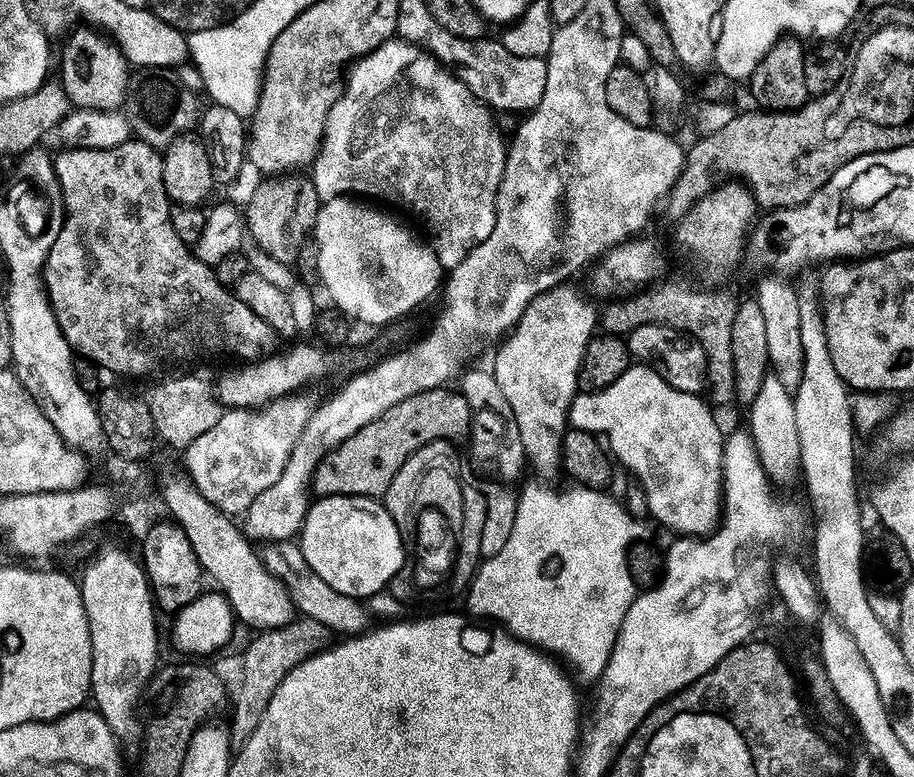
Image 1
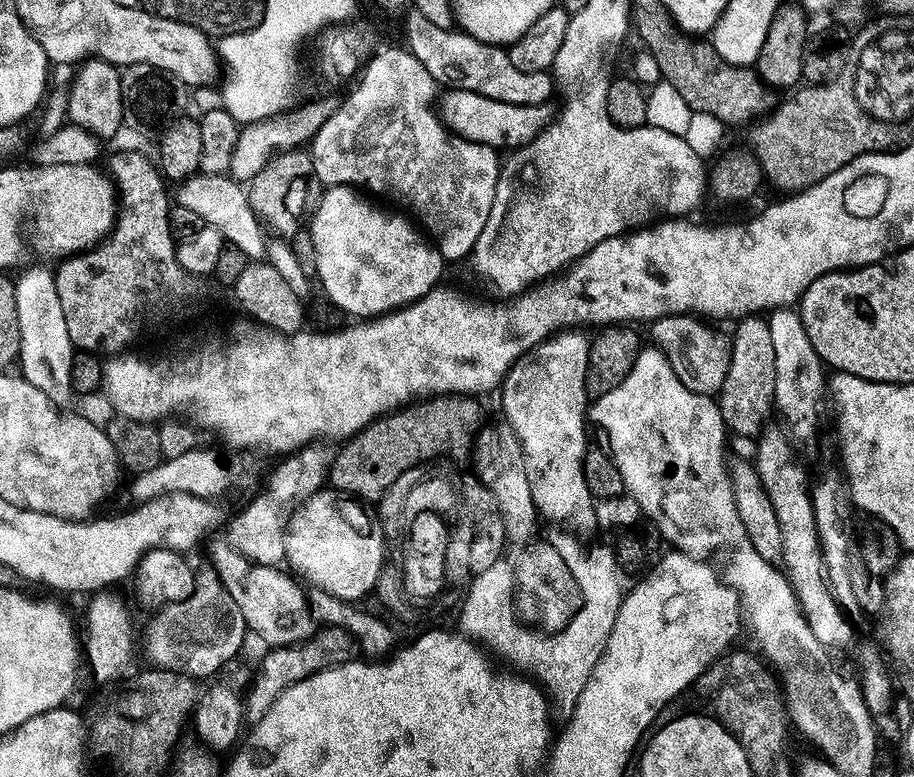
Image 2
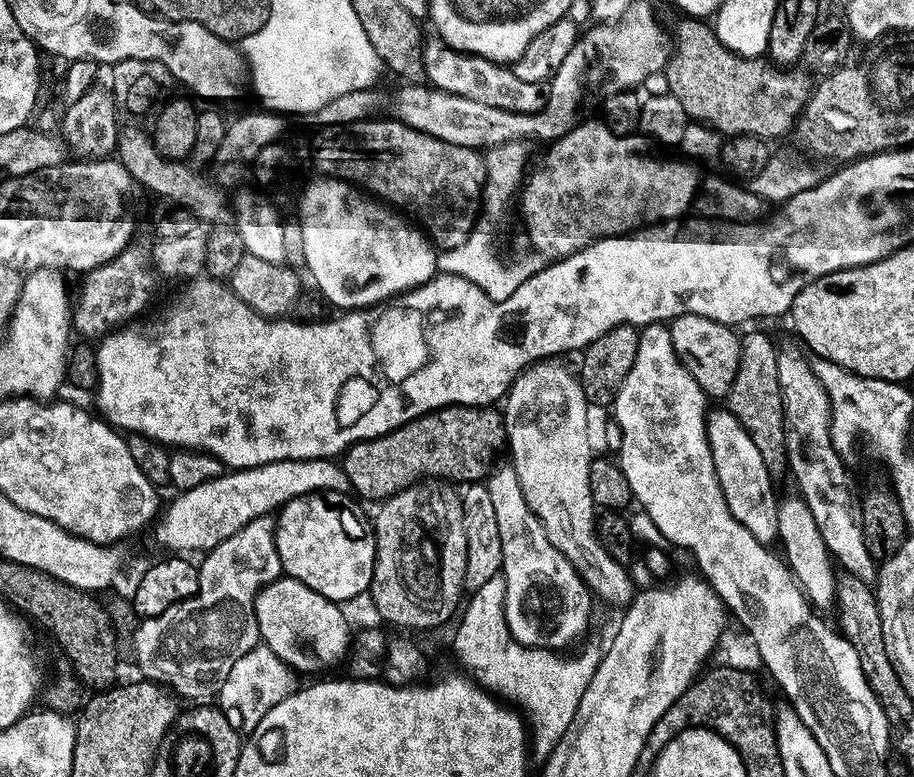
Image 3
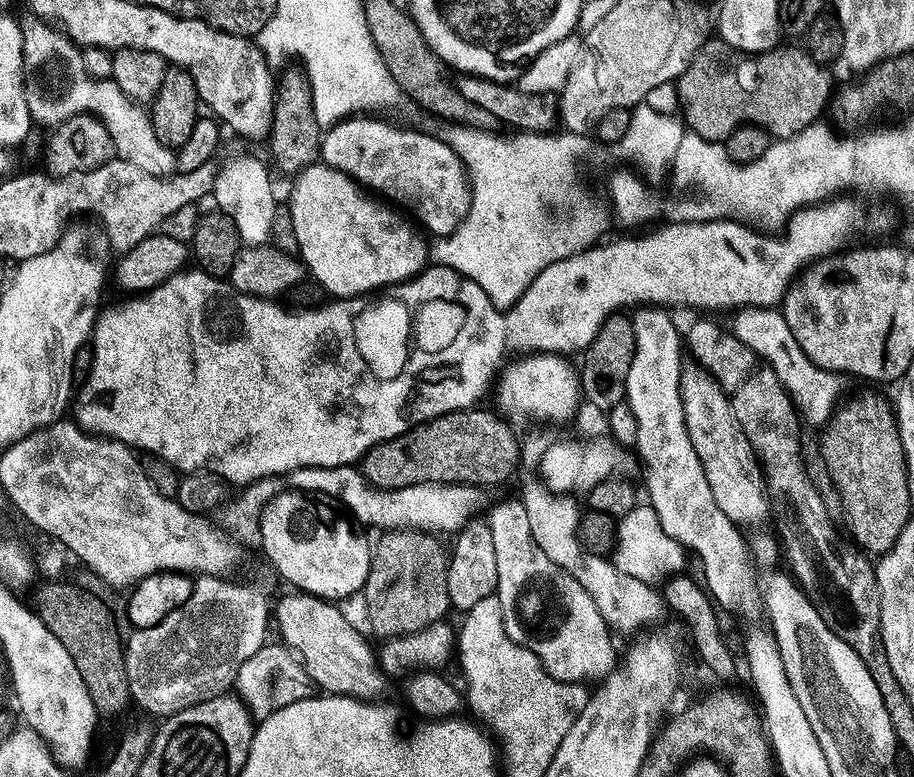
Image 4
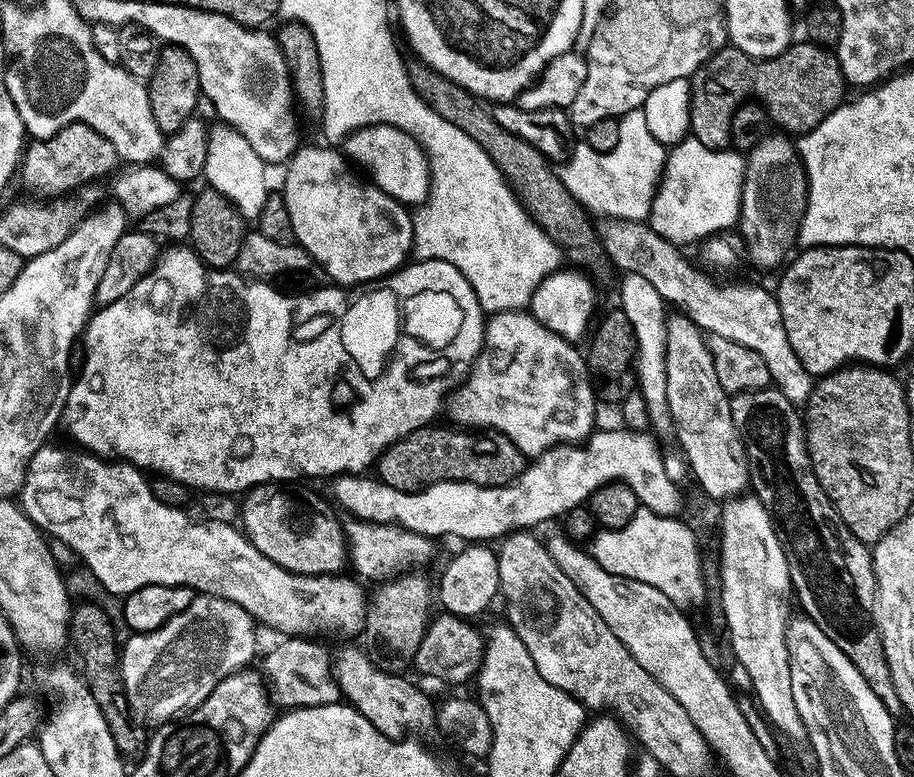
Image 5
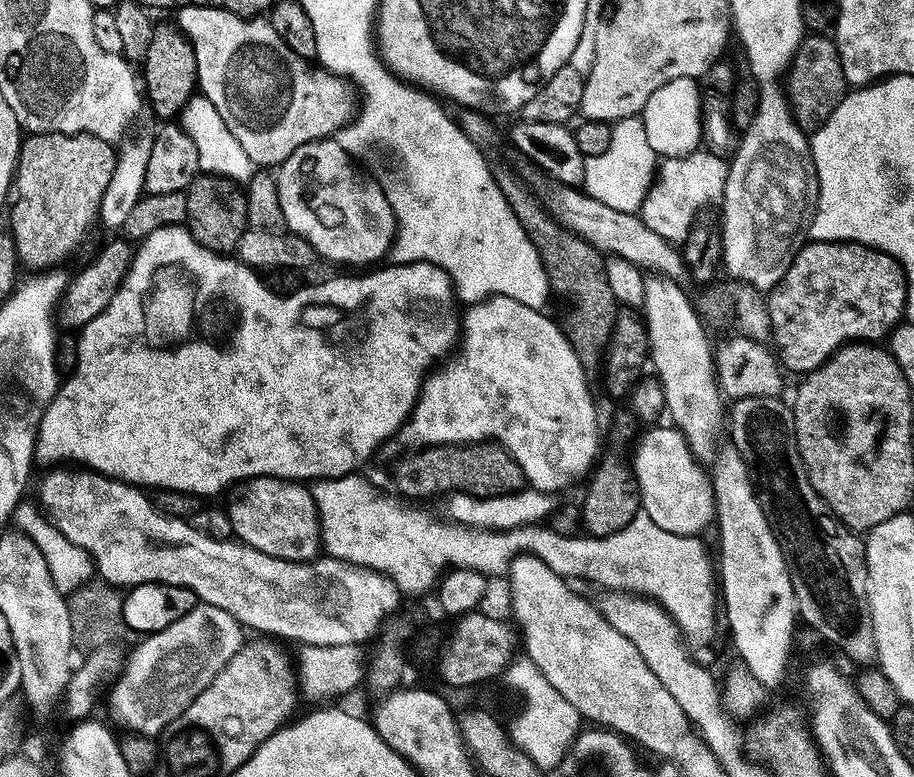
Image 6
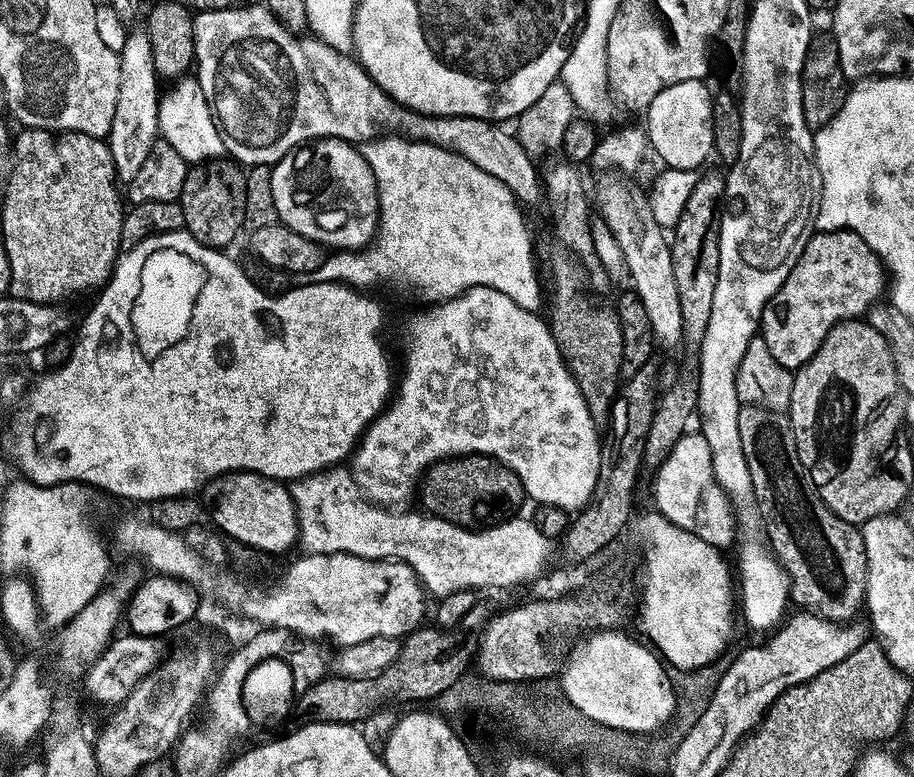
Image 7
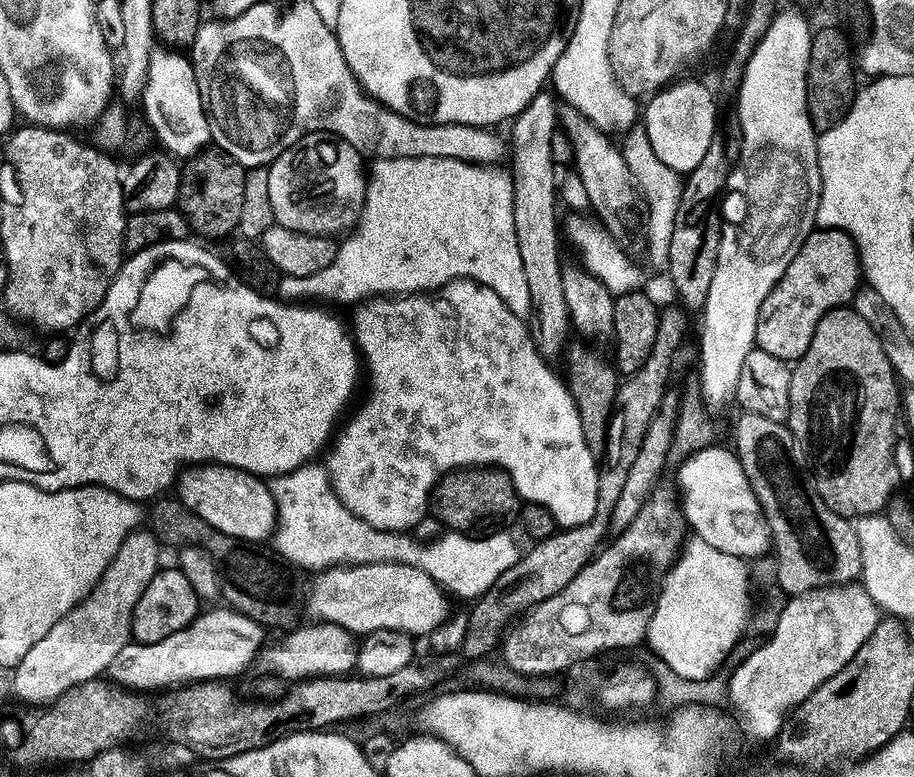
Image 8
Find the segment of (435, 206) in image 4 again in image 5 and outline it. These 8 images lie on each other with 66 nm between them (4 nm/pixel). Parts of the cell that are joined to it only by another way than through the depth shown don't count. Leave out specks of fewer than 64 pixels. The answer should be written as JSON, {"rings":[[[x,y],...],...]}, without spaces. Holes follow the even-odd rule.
{"rings":[[[395,124],[366,125],[349,133],[342,143],[342,151],[357,169],[368,171],[366,176],[371,183],[393,196],[399,204],[419,206],[427,200],[428,190],[432,187],[428,156],[413,136]]]}

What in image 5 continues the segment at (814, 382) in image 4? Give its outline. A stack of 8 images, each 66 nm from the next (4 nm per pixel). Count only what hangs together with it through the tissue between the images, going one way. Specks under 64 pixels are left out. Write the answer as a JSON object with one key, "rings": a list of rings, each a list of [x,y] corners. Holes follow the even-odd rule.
{"rings":[[[617,220],[602,228],[602,243],[604,255],[610,261],[620,267],[621,273],[633,272],[648,277],[650,286],[658,290],[658,294],[673,309],[679,310],[700,328],[700,331],[708,336],[718,338],[730,338],[730,342],[739,342],[740,345],[754,350],[766,362],[766,370],[770,370],[772,384],[791,404],[797,406],[807,405],[812,396],[814,377],[804,369],[802,362],[798,362],[798,356],[794,354],[794,348],[790,346],[790,338],[786,338],[786,326],[782,326],[782,312],[778,310],[778,302],[771,291],[759,288],[756,284],[715,284],[708,276],[703,276],[698,269],[694,268],[683,256],[684,252],[679,247],[670,243],[666,238],[660,237],[654,232],[650,224],[643,220]]]}

